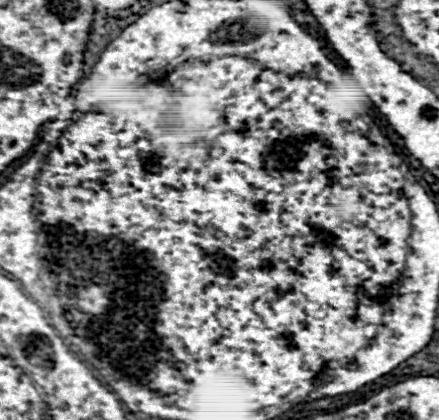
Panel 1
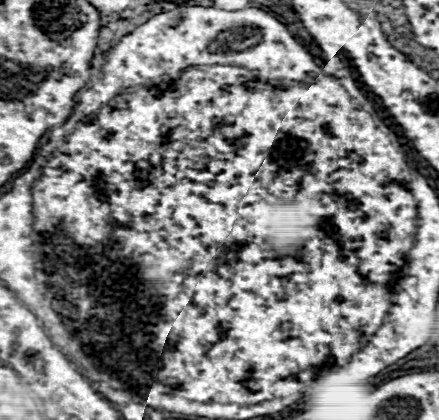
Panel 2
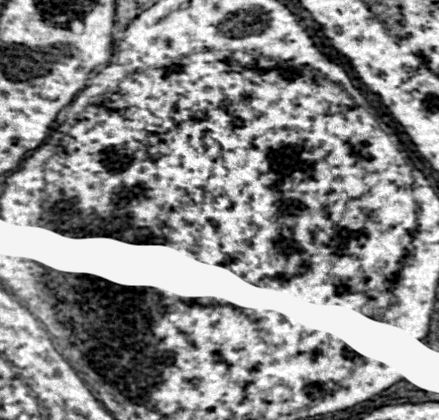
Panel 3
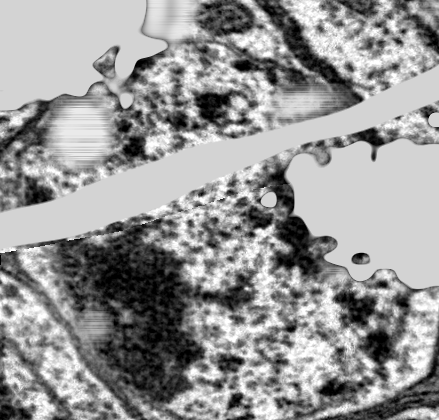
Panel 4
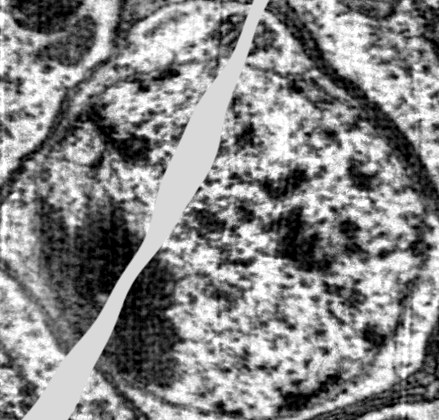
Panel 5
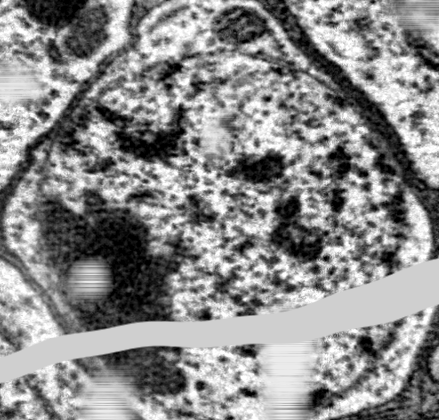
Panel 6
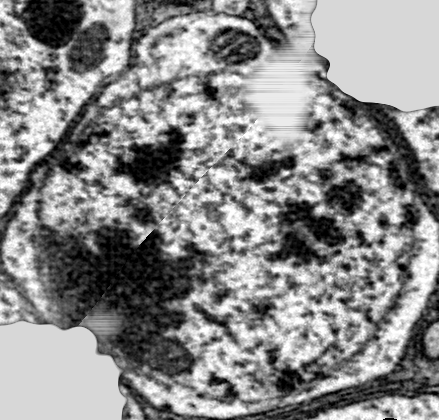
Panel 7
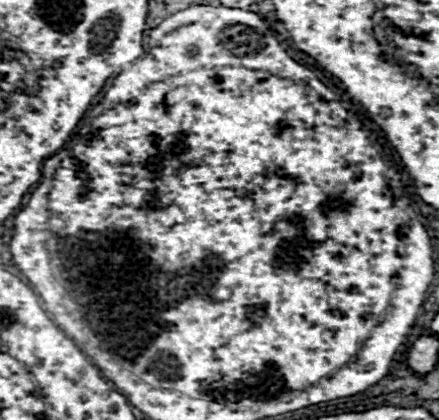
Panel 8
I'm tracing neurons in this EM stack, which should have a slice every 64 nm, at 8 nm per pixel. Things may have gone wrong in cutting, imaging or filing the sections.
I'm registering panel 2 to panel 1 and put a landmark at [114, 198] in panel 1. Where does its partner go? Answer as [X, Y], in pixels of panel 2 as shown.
[109, 207]

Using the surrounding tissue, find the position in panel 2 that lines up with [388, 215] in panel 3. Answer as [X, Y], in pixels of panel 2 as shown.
[388, 222]

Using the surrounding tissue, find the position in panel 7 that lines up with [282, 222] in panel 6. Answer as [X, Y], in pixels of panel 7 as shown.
[293, 224]

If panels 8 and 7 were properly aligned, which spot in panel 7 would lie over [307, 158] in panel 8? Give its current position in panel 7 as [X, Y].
[315, 150]

